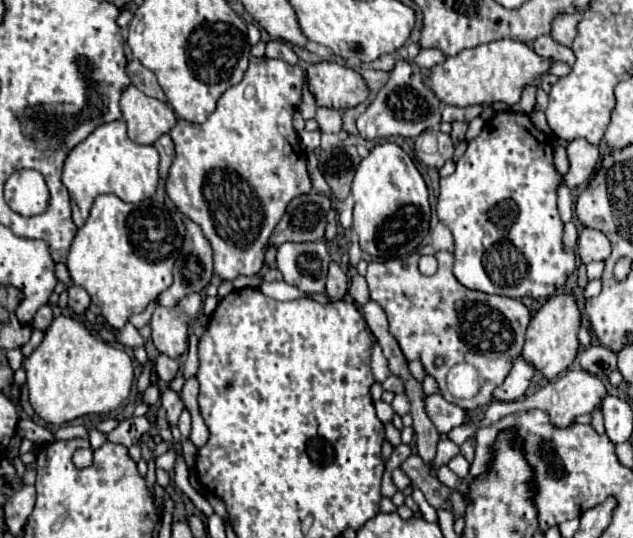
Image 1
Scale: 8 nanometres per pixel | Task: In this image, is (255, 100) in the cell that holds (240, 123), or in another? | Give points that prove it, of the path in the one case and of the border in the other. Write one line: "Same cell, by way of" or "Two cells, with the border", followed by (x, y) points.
Same cell, by way of (247, 111)

